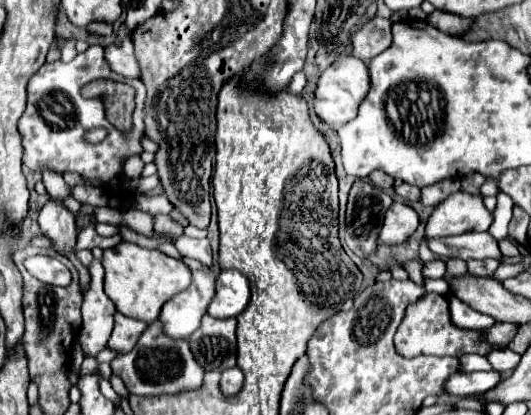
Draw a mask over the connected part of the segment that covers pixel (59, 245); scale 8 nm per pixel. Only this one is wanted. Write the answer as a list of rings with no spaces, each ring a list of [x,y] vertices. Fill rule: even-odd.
[[[51,199],[43,205],[43,209],[39,213],[39,225],[41,225],[43,235],[47,235],[53,241],[55,251],[73,261],[73,265],[77,267],[79,277],[81,277],[81,289],[85,291],[89,287],[89,271],[79,263],[79,259],[73,253],[75,237],[77,237],[75,215],[61,201]]]

